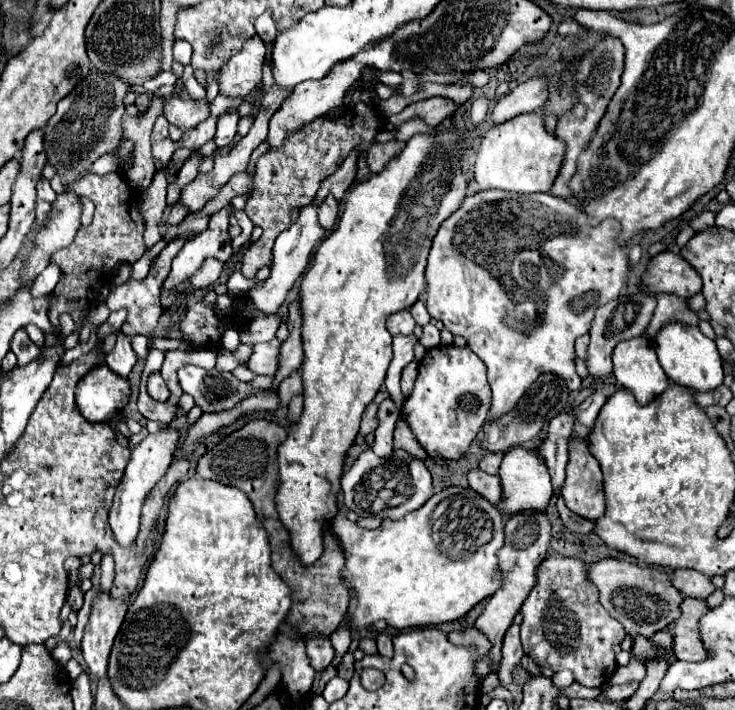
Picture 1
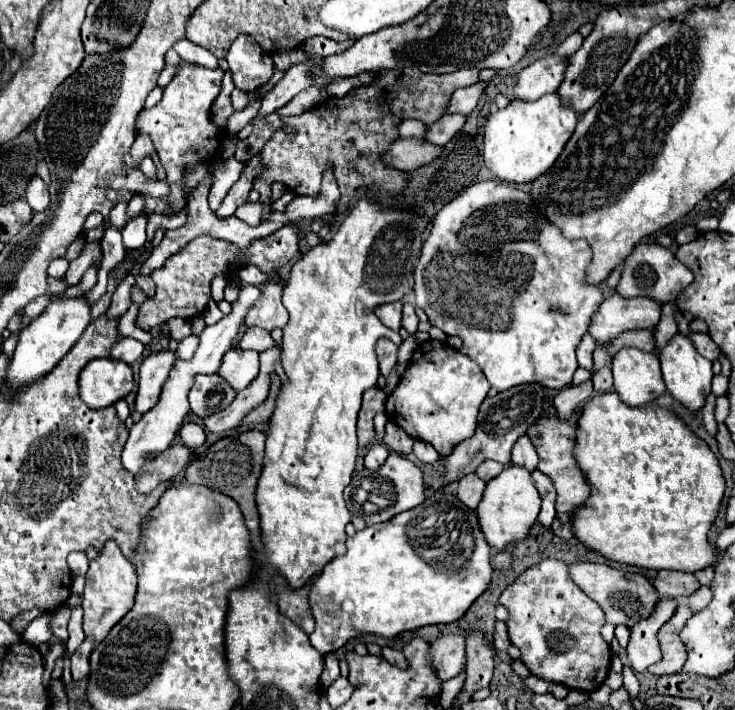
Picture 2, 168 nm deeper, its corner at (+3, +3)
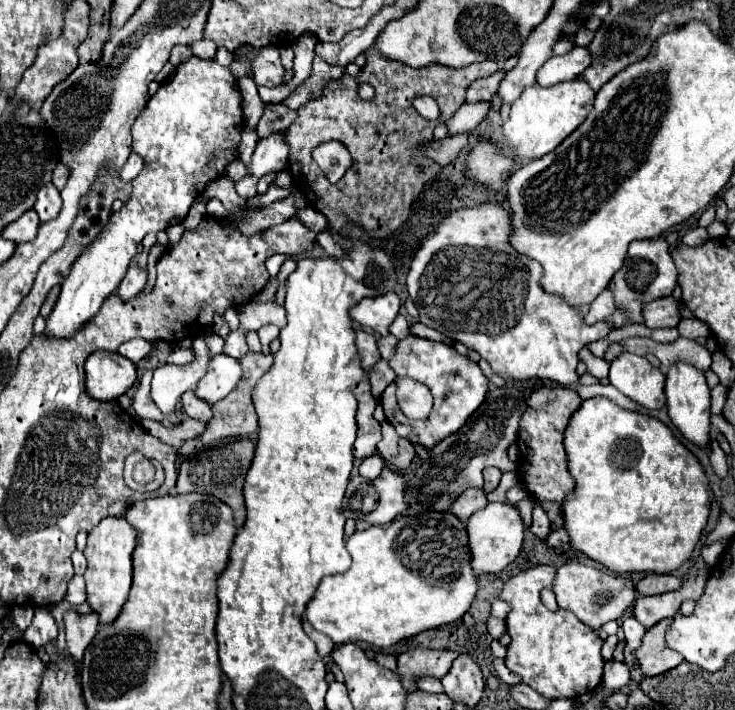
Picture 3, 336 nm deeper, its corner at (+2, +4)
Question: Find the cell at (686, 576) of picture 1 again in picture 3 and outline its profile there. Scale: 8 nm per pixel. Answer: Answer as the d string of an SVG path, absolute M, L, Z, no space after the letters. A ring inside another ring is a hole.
M647 574L643 580L639 580L635 586L637 594L641 596L657 596L657 594L665 594L671 590L677 590L681 584L679 578L675 576L663 576L663 574Z

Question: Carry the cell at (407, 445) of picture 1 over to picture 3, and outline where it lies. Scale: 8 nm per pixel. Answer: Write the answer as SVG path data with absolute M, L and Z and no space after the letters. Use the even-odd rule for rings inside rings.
M385 420L381 424L383 440L377 444L377 454L385 460L385 466L393 470L405 470L415 458L415 448L405 438L397 436L395 428Z

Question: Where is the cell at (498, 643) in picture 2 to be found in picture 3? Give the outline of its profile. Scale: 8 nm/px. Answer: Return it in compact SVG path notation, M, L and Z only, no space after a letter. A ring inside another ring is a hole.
M491 616L491 618L487 620L487 632L489 632L495 640L497 640L497 638L501 638L501 634L505 632L505 620Z

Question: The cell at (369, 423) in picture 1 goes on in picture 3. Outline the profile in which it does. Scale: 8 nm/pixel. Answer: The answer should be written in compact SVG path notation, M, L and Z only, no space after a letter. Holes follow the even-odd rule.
M363 378L355 386L351 386L351 390L359 402L359 408L357 408L357 440L353 444L353 456L363 460L363 458L369 458L375 454L377 442L381 440L381 426L373 418L373 410L375 410L377 400L371 394L371 386L369 386L367 378Z

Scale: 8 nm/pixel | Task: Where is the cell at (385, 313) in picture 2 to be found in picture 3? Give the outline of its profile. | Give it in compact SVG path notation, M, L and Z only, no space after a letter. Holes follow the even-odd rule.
M387 292L387 294L379 294L375 298L361 298L351 310L349 316L361 324L361 326L369 326L373 332L387 336L387 326L395 320L397 312L399 312L401 300L395 292Z

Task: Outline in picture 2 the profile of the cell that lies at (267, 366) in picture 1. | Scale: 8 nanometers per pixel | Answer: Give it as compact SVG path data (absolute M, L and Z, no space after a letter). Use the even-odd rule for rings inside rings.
M232 349L224 355L224 361L218 369L218 373L230 381L230 385L236 391L242 391L244 387L250 385L250 381L258 373L258 351L242 351L242 349Z

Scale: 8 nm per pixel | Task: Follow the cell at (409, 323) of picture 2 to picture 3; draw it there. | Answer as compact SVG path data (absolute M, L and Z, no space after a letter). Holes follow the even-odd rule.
M399 314L399 316L393 320L393 324L389 326L389 334L393 334L397 340L407 338L407 336L409 336L409 318L403 316L403 314Z

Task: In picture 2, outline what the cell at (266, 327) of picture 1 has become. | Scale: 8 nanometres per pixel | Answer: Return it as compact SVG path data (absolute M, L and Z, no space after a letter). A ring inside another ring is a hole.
M270 283L262 289L260 303L256 303L252 311L248 311L244 329L260 327L264 331L272 331L272 329L284 329L286 323L288 323L288 311L282 305L282 287L278 283Z

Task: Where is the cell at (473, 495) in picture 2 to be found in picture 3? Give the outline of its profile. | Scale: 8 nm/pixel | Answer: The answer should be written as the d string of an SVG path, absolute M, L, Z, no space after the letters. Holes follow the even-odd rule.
M467 488L453 504L451 512L455 516L459 516L459 520L467 522L469 516L481 508L487 506L487 494L483 490L475 490L475 488Z

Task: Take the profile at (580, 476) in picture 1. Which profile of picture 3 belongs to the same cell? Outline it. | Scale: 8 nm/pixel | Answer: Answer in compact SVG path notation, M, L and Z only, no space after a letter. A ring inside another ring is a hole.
M563 386L539 388L531 392L531 396L527 398L527 410L521 416L521 424L519 424L519 436L517 436L519 482L523 484L527 494L531 494L543 506L553 530L563 526L561 504L563 504L563 498L575 488L565 462L563 432L567 428L569 418L579 406L581 406L581 398L575 390L569 390Z

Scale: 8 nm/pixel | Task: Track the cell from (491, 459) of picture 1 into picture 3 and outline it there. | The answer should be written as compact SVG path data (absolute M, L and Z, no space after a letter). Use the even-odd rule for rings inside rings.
M485 468L485 472L483 472L483 480L485 480L483 490L485 490L485 492L493 492L493 490L499 486L501 470L499 470L499 468Z

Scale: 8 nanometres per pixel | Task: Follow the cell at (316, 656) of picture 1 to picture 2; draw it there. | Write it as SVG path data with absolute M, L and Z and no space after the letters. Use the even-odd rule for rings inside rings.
M434 491L418 507L346 537L346 553L332 559L312 585L310 605L316 617L316 629L310 635L310 643L320 655L326 655L338 651L356 635L370 633L392 639L402 631L458 621L486 591L492 579L494 569L490 565L490 553L492 549L480 529L476 511L466 509L454 493Z

